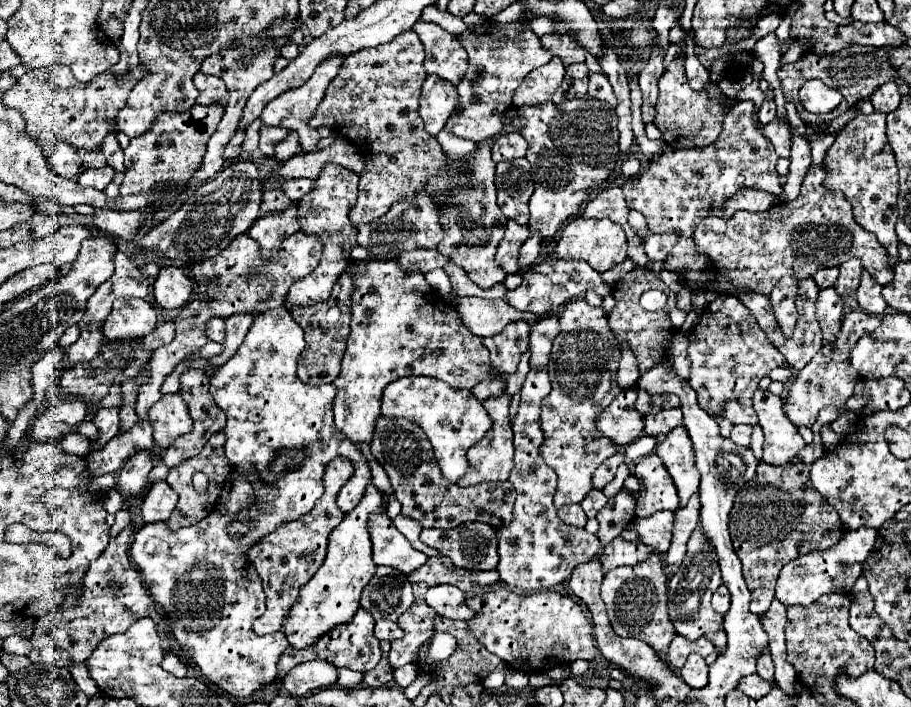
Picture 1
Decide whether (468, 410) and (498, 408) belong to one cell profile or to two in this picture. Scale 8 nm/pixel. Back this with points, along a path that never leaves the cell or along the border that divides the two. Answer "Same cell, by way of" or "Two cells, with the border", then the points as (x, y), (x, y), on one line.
Two cells, with the border (485, 437), (485, 435), (488, 434), (488, 432), (491, 430), (492, 419), (491, 417), (489, 417), (488, 411), (482, 406), (482, 402)

